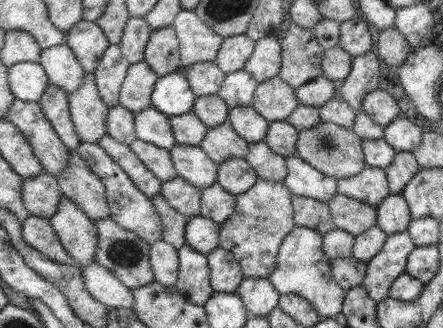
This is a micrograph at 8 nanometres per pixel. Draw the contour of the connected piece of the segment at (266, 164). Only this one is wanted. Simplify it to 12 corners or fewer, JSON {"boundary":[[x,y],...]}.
{"boundary":[[266,141],[251,143],[246,159],[261,180],[284,182],[286,157]]}

